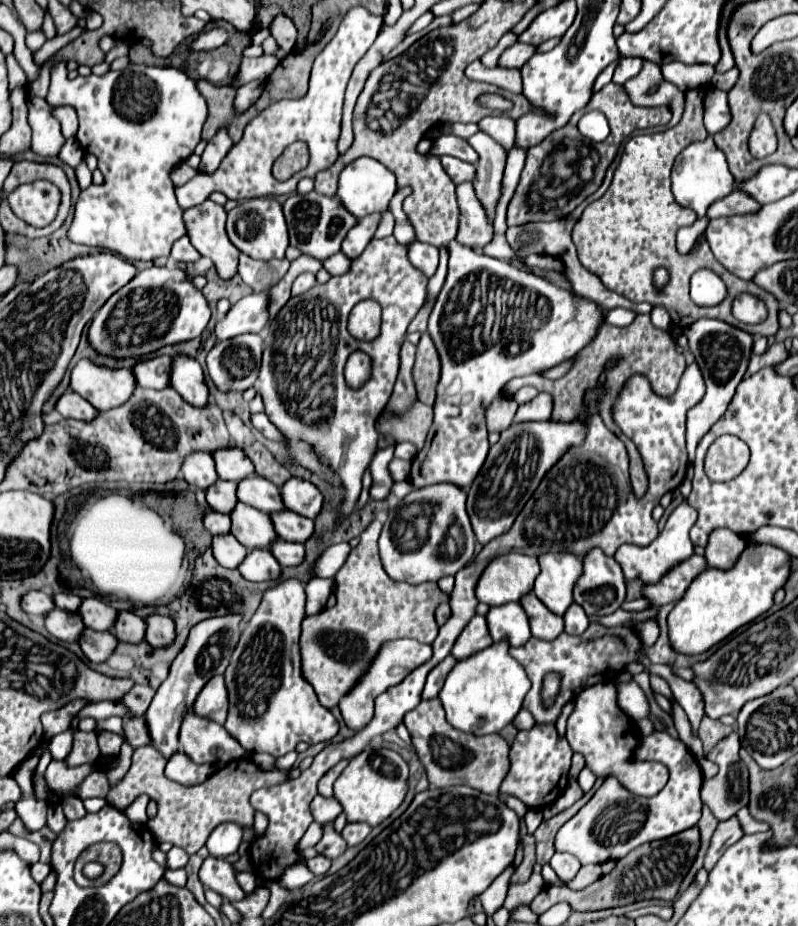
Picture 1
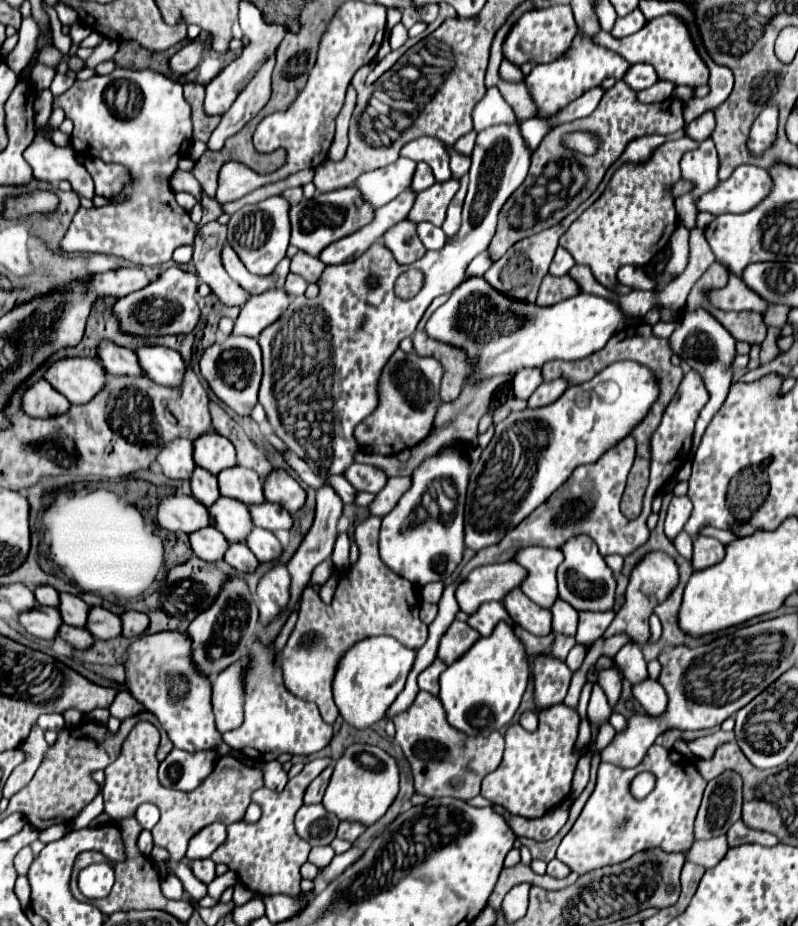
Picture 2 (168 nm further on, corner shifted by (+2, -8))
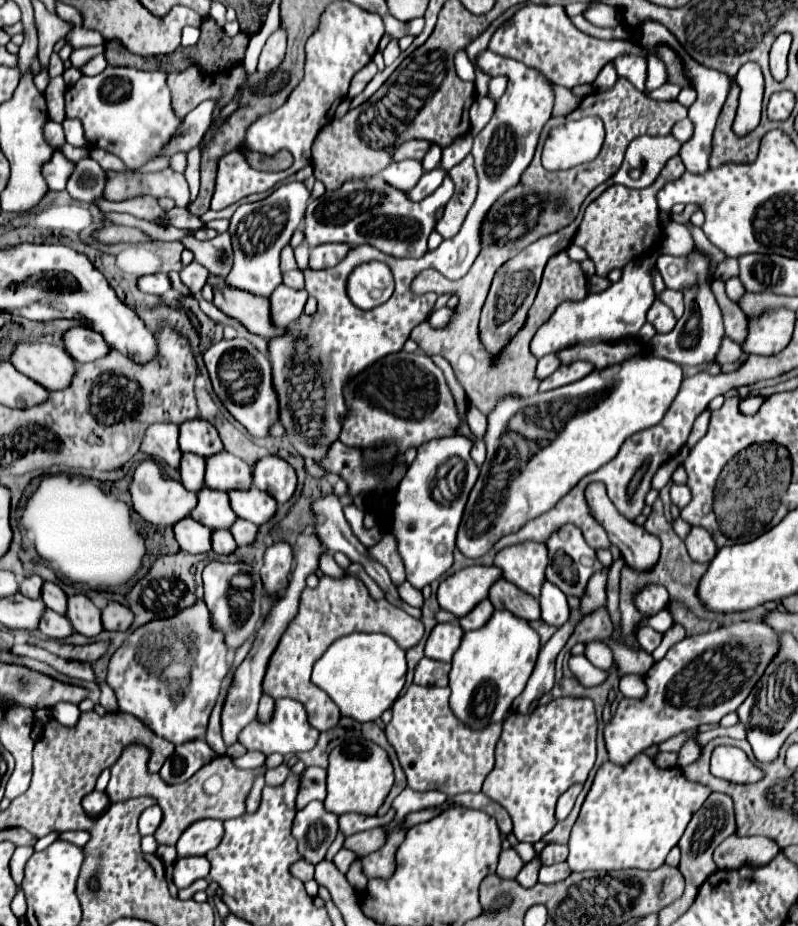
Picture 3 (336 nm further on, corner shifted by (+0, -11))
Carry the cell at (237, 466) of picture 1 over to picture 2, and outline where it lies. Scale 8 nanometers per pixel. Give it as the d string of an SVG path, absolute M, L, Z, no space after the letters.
M207 433L193 443L193 457L199 467L217 475L223 469L231 469L237 465L237 455L233 443L229 443L219 433Z

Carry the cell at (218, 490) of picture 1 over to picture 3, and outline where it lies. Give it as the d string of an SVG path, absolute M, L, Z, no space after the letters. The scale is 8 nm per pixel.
M183 452L183 460L179 466L181 472L181 482L187 490L191 492L199 492L205 482L203 482L203 474L205 474L205 458L195 456L193 452Z

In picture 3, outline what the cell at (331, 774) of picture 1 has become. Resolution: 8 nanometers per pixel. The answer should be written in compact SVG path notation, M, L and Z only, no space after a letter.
M307 766L301 772L299 792L297 792L297 808L303 808L311 800L325 800L325 768Z

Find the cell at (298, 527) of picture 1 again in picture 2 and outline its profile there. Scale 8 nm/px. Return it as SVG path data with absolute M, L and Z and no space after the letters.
M265 501L263 505L249 505L249 511L251 511L255 527L261 527L261 529L267 529L273 533L279 529L289 531L293 527L291 513L281 509L281 505L277 505L277 503Z

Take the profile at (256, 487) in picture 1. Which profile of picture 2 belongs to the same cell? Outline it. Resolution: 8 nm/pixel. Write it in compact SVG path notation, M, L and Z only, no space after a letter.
M237 465L219 473L217 479L219 479L219 489L223 497L237 499L245 505L261 505L261 501L265 501L263 483L259 475L251 469Z

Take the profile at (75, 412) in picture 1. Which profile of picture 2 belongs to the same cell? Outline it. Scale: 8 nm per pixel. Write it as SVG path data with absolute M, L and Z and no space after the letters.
M45 379L37 381L23 395L23 409L31 417L39 417L39 419L57 417L59 413L67 413L69 407L71 403L65 401L65 397L57 393L53 385L49 385Z

